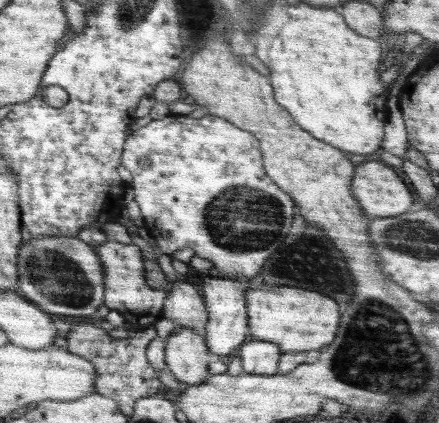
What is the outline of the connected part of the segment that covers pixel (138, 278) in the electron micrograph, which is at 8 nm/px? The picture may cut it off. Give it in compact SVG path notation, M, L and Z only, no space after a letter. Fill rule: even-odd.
M107 238L102 245L93 246L104 268L104 304L109 310L117 310L124 322L131 324L135 331L144 331L154 326L163 316L164 302L168 298L167 290L157 290L145 284L145 265L140 248Z

